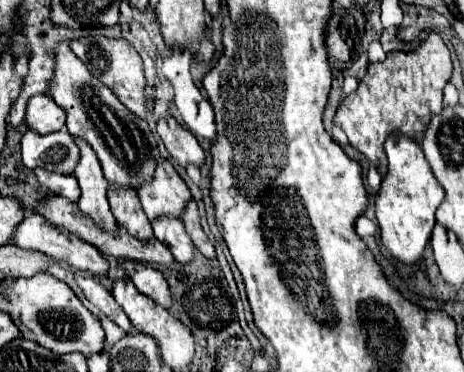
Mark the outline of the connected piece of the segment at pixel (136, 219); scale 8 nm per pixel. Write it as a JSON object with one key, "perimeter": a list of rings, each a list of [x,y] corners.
{"perimeter":[[[110,184],[108,202],[110,202],[114,218],[120,224],[124,224],[128,228],[128,232],[132,232],[132,236],[136,236],[140,240],[152,238],[150,220],[146,218],[144,210],[140,206],[140,200],[138,200],[138,192],[134,188]]]}

